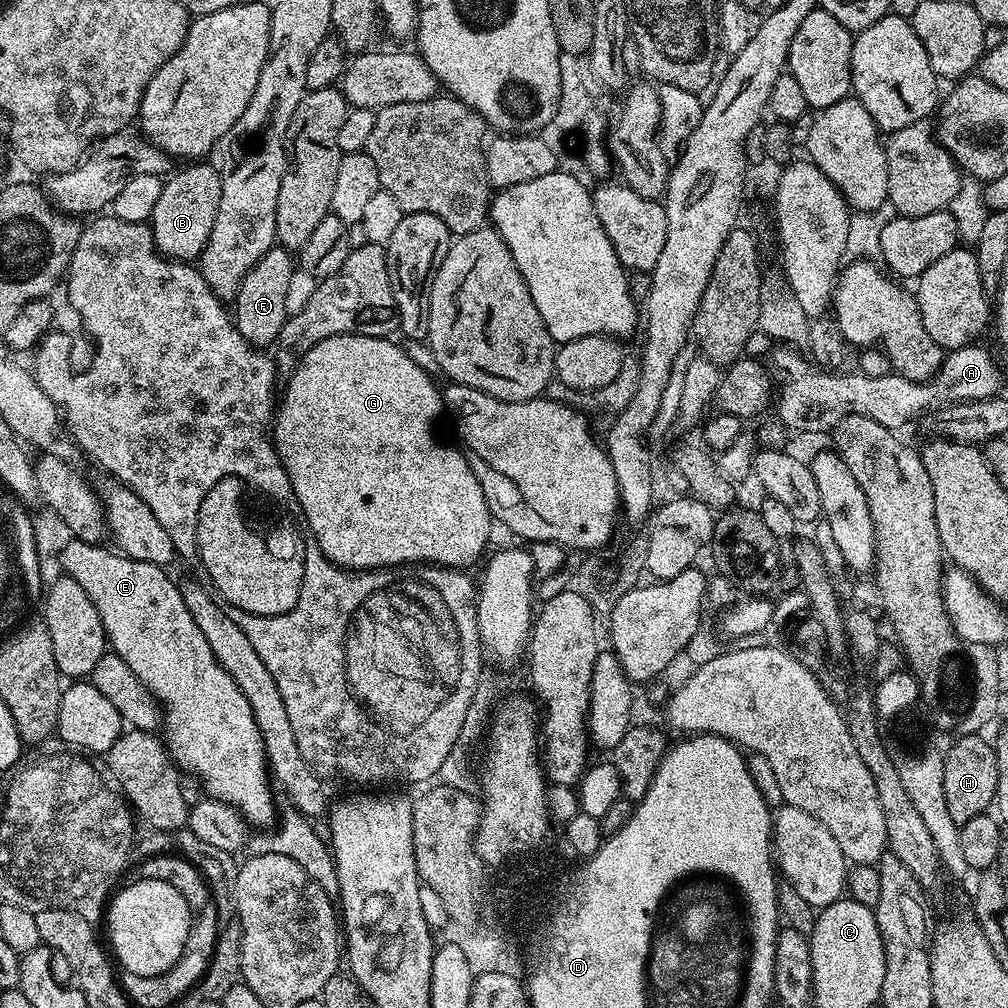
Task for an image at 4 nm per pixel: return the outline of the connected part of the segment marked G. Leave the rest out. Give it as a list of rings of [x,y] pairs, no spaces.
[[[349,334],[346,336],[335,336],[334,338],[326,338],[322,342],[318,342],[318,346],[314,346],[314,350],[310,350],[304,354],[301,358],[300,364],[294,370],[294,374],[287,377],[286,383],[288,384],[282,388],[282,399],[278,404],[278,411],[274,416],[274,443],[276,445],[276,453],[280,459],[280,464],[286,470],[286,474],[290,478],[290,486],[294,490],[296,495],[295,503],[300,504],[300,512],[308,519],[308,528],[310,531],[311,539],[318,542],[318,546],[322,550],[322,554],[332,564],[337,564],[339,568],[346,568],[349,570],[371,570],[374,568],[398,568],[401,566],[439,566],[442,568],[459,568],[461,570],[471,569],[471,564],[479,558],[480,555],[485,555],[484,547],[488,544],[488,539],[492,536],[492,524],[494,525],[494,517],[492,510],[489,508],[486,502],[486,494],[482,490],[482,486],[478,482],[478,478],[474,474],[472,467],[468,465],[468,457],[464,455],[463,451],[459,447],[451,448],[448,444],[443,444],[442,441],[436,437],[436,419],[439,418],[440,412],[445,411],[444,397],[441,389],[436,389],[434,381],[428,377],[428,372],[411,356],[408,352],[403,352],[398,345],[395,344],[395,339],[385,338],[382,336],[357,336],[355,334]]]

